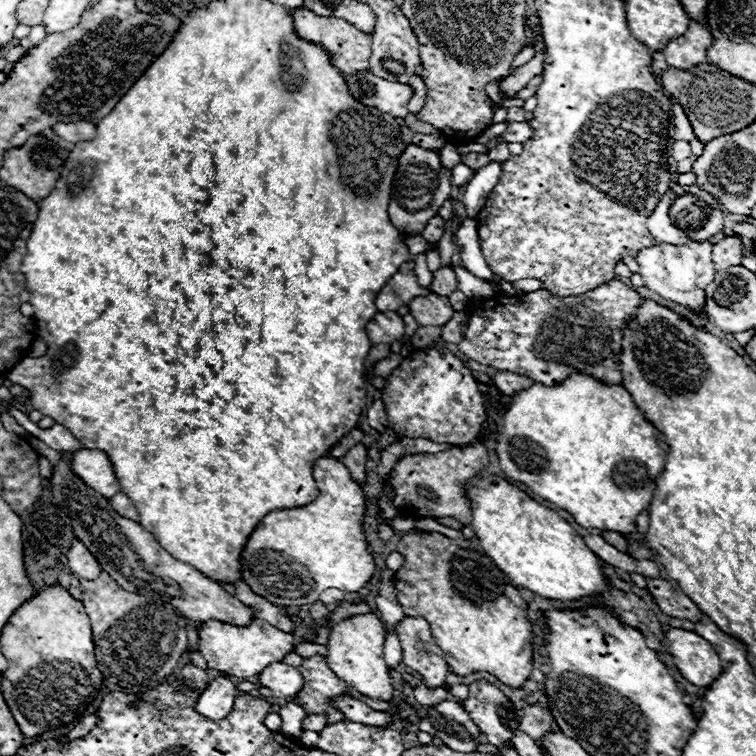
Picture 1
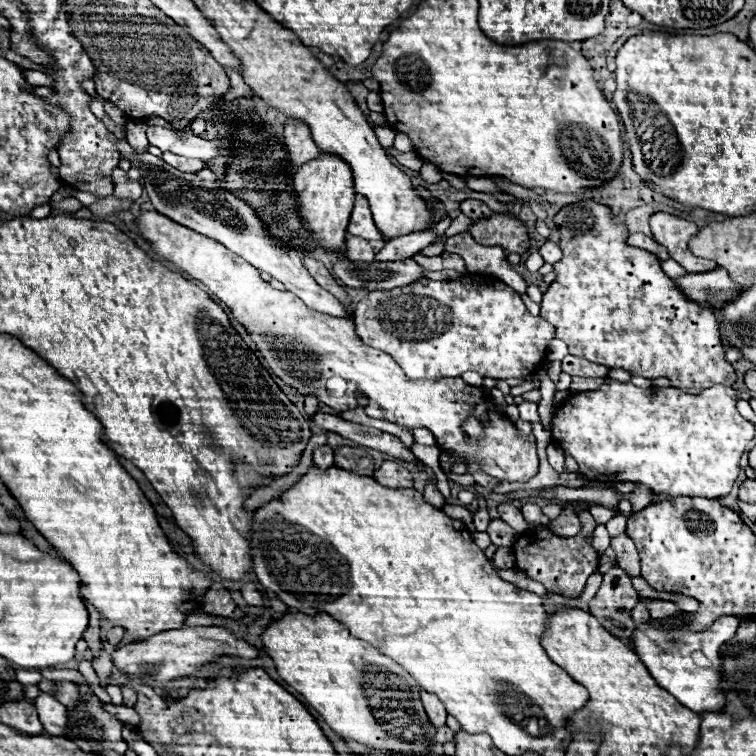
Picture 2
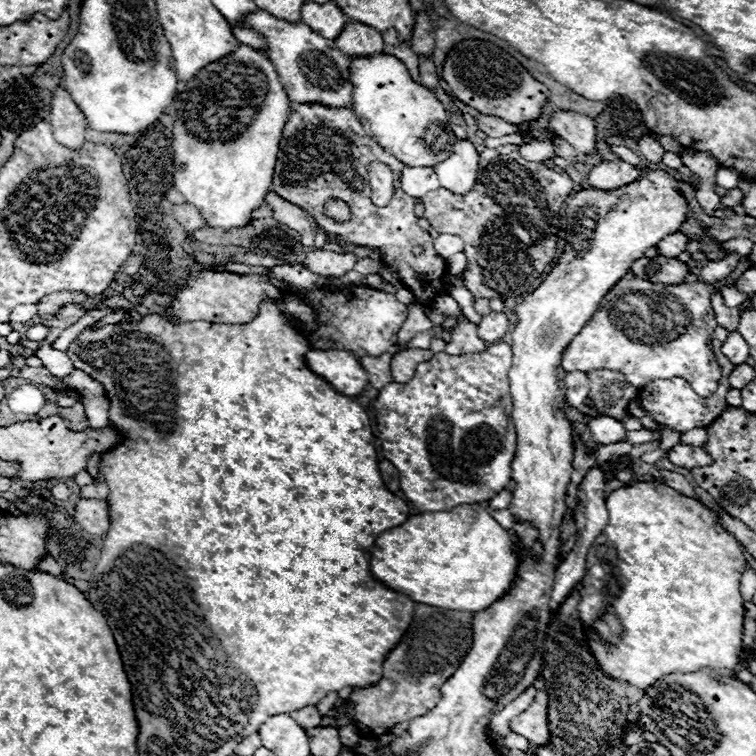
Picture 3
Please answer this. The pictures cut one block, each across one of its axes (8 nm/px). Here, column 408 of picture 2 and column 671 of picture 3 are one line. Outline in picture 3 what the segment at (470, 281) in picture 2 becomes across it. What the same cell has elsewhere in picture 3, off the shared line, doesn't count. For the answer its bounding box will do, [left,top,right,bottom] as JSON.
[562,272,720,398]

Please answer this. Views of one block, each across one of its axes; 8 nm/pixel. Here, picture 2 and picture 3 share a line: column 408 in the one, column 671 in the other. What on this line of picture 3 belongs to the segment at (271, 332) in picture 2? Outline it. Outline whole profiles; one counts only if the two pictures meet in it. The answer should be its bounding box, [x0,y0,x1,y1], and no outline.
[638,326,734,432]

